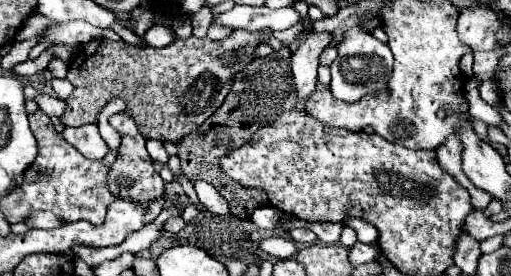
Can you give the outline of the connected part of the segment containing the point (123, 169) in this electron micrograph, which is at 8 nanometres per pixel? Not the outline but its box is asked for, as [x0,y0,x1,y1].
[109,114,165,202]

